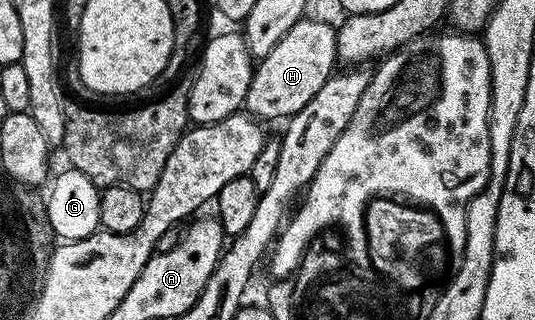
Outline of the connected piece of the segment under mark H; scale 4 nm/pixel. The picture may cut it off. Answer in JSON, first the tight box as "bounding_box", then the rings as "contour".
{"bounding_box":[246,19,336,121],"contour":[[[299,19],[297,25],[293,25],[293,29],[289,29],[289,33],[285,33],[285,37],[281,37],[273,49],[269,49],[264,59],[258,60],[247,94],[246,114],[259,121],[286,121],[305,109],[305,105],[313,101],[321,85],[325,85],[336,70],[335,33],[334,26],[330,27],[319,19]]]}

